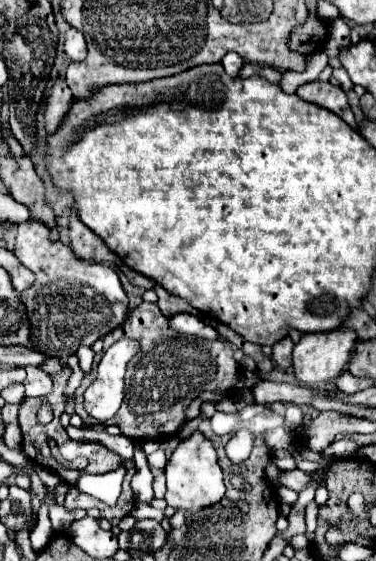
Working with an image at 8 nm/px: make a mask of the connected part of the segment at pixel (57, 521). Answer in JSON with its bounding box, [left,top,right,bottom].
[48,504,87,532]

